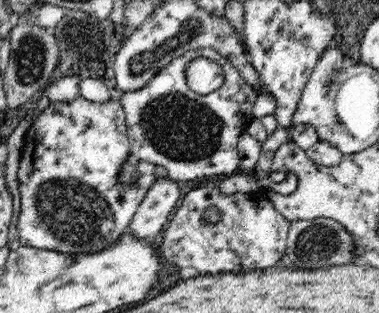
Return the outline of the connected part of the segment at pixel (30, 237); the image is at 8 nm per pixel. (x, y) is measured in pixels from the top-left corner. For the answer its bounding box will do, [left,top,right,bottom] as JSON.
[18,96,157,255]

